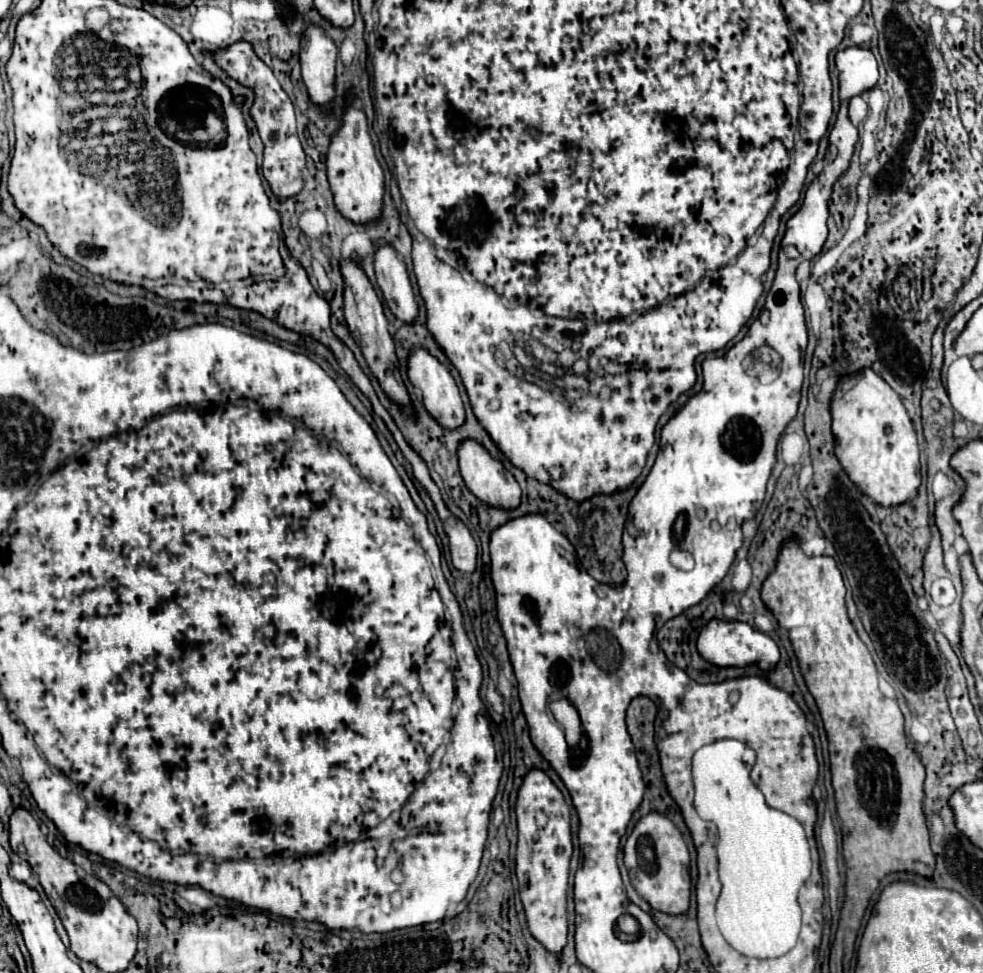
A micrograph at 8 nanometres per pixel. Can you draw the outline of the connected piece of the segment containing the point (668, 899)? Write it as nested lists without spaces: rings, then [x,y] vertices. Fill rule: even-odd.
[[[659,812],[643,816],[629,834],[625,848],[625,866],[637,894],[651,904],[653,910],[665,914],[685,914],[689,910],[691,878],[689,878],[689,850],[677,826]]]

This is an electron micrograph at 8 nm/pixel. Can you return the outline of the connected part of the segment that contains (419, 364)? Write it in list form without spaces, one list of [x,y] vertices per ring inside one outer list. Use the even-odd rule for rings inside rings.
[[[423,348],[413,350],[413,354],[409,358],[409,372],[407,374],[409,374],[409,380],[413,382],[413,386],[421,390],[423,404],[425,404],[427,412],[433,416],[433,420],[439,426],[443,426],[447,430],[455,430],[455,428],[459,428],[465,422],[465,408],[463,408],[459,390],[455,386],[455,380],[451,378],[449,370],[435,356],[431,356]]]

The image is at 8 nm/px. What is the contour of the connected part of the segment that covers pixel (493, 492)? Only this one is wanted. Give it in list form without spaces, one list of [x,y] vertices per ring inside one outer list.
[[[475,440],[463,442],[459,446],[459,450],[457,450],[457,456],[459,456],[459,468],[461,468],[461,476],[465,480],[465,486],[481,502],[485,502],[487,506],[493,506],[493,508],[503,508],[503,510],[513,510],[513,508],[519,506],[519,502],[521,502],[521,488],[519,488],[517,480],[479,442],[475,442]]]

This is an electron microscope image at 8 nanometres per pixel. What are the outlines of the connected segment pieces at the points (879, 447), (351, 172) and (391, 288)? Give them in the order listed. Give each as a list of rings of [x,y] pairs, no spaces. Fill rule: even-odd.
[[[863,368],[857,374],[857,382],[851,390],[841,392],[841,388],[837,388],[831,400],[831,418],[831,430],[835,436],[835,456],[847,476],[853,480],[855,486],[859,486],[863,494],[867,494],[875,504],[893,506],[901,504],[901,500],[909,500],[909,496],[917,492],[921,484],[917,436],[899,394],[881,376],[877,376],[871,368]]]
[[[347,104],[343,114],[343,126],[335,134],[327,154],[327,176],[335,198],[335,208],[343,218],[353,224],[375,224],[383,216],[383,168],[375,158],[371,136],[367,132],[367,118],[361,108]]]
[[[381,244],[375,252],[375,272],[377,284],[383,292],[385,304],[397,320],[403,324],[413,324],[417,320],[417,302],[409,282],[405,262],[399,258],[393,246]]]

